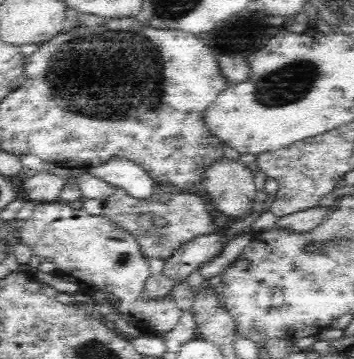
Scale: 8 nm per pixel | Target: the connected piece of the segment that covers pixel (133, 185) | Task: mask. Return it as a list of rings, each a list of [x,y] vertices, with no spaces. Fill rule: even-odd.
[[[110,158],[96,167],[89,167],[88,173],[108,182],[111,187],[123,190],[135,199],[150,199],[155,196],[154,180],[134,160],[129,158]]]

